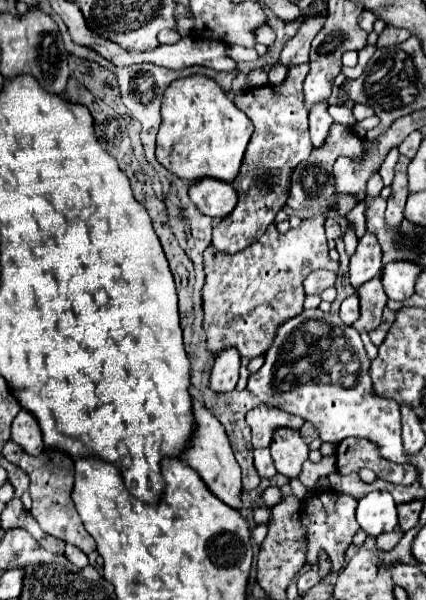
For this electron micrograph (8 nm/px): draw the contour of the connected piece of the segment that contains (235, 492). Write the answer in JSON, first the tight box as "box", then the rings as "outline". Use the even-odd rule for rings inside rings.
{"box":[183,401,241,509],"outline":[[[193,401],[193,413],[195,413],[195,441],[193,445],[183,453],[183,461],[187,465],[191,465],[191,469],[197,471],[197,475],[203,479],[203,483],[207,485],[207,489],[221,499],[223,503],[227,503],[233,509],[241,509],[241,469],[235,461],[229,437],[223,429],[223,425],[217,421],[215,415],[211,415],[205,407],[201,407],[197,401]]]}

